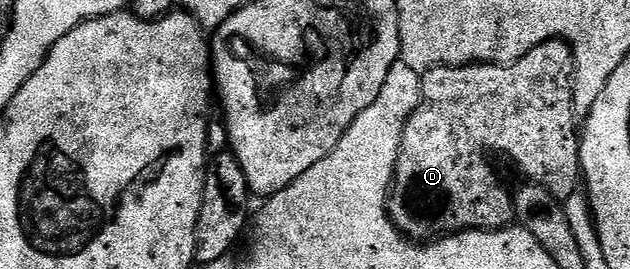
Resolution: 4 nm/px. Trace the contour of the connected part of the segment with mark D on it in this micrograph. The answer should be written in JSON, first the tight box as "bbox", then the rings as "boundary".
{"bbox":[388,40,582,242],"boundary":[[[565,40],[538,44],[514,64],[443,66],[430,68],[421,77],[420,106],[406,123],[388,197],[390,218],[403,236],[415,242],[433,242],[456,232],[507,227],[514,220],[514,201],[511,193],[502,189],[486,157],[489,152],[507,156],[529,183],[546,188],[560,201],[579,191],[582,159],[578,153],[580,132],[574,129],[574,52]]]}

